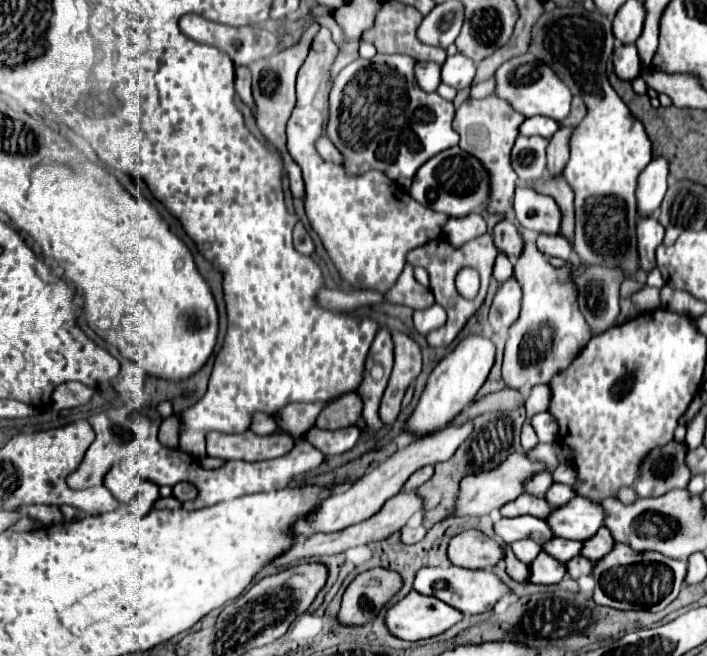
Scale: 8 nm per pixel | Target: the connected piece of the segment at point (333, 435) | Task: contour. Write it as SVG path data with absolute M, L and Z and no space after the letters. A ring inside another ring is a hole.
M355 426L346 427L346 429L336 429L336 431L320 431L312 427L306 437L314 447L322 449L324 455L340 455L350 451L360 437L361 431Z

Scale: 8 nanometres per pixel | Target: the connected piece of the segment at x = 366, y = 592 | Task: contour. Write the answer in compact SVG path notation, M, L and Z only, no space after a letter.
M382 567L368 569L348 585L342 597L342 609L338 619L348 625L364 625L376 617L380 607L396 595L402 579L394 571L386 571Z

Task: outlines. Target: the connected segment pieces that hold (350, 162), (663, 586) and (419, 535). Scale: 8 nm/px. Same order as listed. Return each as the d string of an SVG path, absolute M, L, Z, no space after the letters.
M380 55L372 59L358 57L344 67L330 93L330 121L326 133L344 155L348 173L378 169L392 181L414 177L430 157L458 145L458 133L452 129L454 105L438 93L422 93L414 81L416 59L410 55Z
M616 543L614 549L594 565L594 579L598 581L594 601L612 609L650 609L652 613L658 613L678 597L684 577L686 561L676 561L656 551L638 553L630 549L630 545Z
M420 525L420 527L402 527L402 541L404 543L418 543L420 539L424 539L426 535L426 529Z

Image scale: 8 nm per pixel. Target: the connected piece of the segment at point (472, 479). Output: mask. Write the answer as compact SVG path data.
M512 453L500 467L488 471L488 473L480 473L480 475L468 475L462 479L460 483L460 497L456 503L456 515L464 517L464 515L488 515L494 509L500 509L502 505L506 505L508 501L514 501L522 495L524 485L530 477L538 475L546 471L546 463L542 461L530 461L530 457L526 453Z

